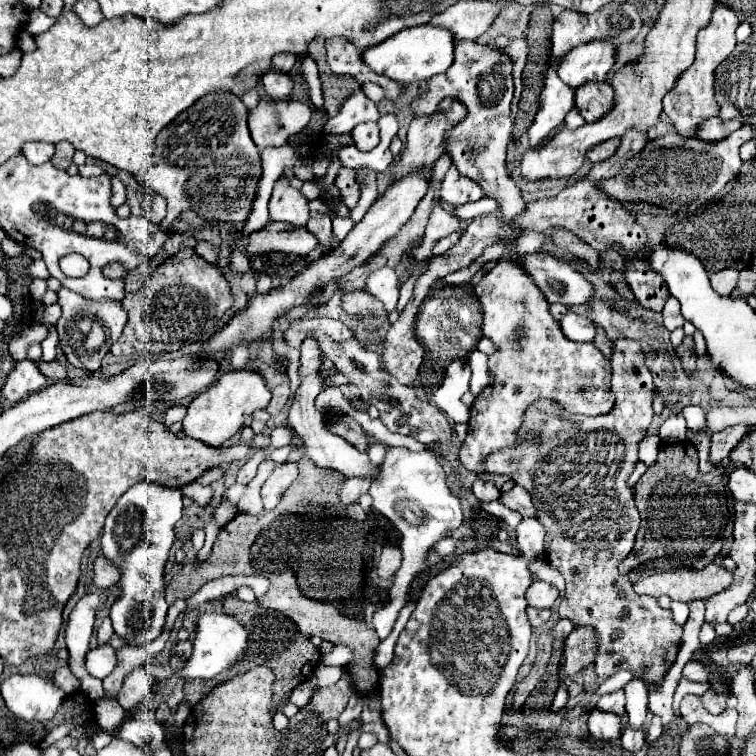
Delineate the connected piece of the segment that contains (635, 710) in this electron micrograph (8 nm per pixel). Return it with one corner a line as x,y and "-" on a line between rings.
632,679
624,687
624,693
626,693
628,725
632,725
632,729
640,729
648,713
648,687
640,679

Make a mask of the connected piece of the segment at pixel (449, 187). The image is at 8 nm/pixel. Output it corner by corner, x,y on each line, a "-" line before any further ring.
452,165
442,179
440,187
440,201
446,205
464,205
470,201
478,201
484,193
480,191
478,183
472,183
472,179
458,173
458,169

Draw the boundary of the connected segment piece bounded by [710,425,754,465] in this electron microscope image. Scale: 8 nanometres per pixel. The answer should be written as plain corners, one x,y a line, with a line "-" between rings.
732,425
724,431
718,431
712,435
712,449
710,449
710,461
718,465
722,459
730,455
730,451
754,429
754,425

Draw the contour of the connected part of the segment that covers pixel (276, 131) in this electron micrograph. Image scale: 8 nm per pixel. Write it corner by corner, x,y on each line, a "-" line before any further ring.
260,99
248,117
250,135
260,151
280,147
308,125
310,115
310,107
300,101

